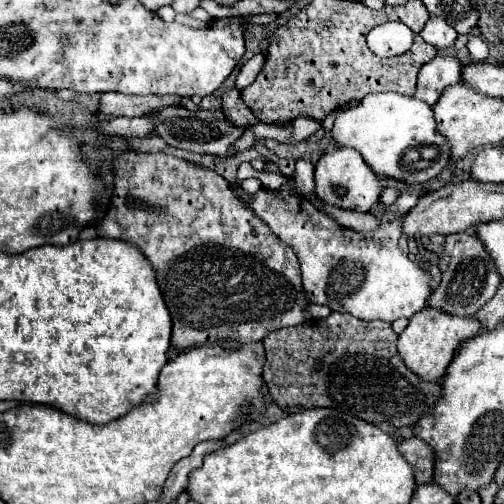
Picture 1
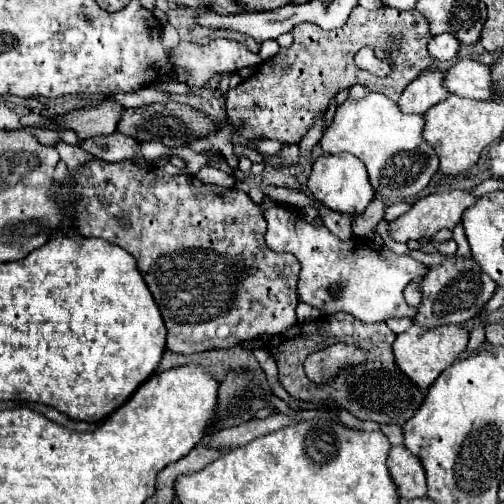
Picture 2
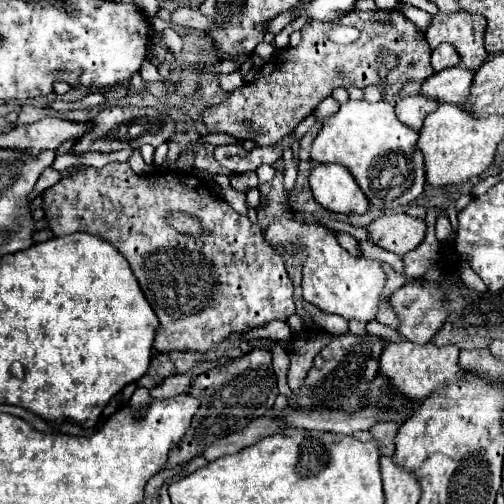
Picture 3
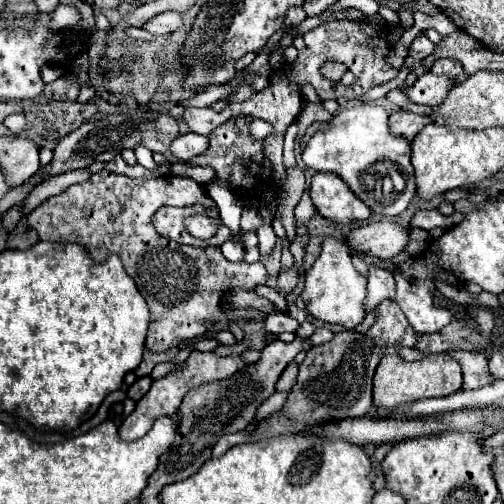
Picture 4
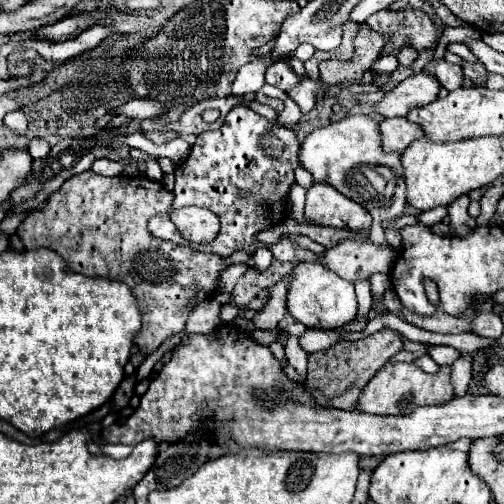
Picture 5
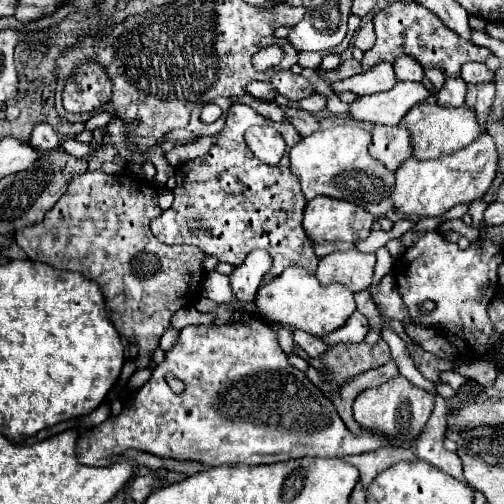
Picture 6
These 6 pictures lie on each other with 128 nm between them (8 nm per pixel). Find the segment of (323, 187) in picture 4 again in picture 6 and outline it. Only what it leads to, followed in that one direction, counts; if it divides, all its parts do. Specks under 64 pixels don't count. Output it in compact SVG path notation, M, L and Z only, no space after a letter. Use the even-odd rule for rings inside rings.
M318 196L306 204L302 222L314 244L336 240L360 242L372 232L372 224L374 216L364 208L326 196Z

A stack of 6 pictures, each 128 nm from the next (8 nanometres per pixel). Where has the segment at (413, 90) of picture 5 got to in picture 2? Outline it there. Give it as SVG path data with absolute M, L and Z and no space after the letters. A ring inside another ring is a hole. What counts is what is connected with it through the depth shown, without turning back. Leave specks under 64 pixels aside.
M460 60L444 74L444 88L450 94L474 100L488 100L494 96L490 68L476 60Z

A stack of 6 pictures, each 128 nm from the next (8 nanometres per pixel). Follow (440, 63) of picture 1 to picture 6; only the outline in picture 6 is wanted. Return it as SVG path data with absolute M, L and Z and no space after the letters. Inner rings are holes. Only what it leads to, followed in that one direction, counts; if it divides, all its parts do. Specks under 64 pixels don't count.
M374 126L368 152L390 172L396 172L400 164L412 156L408 132L400 130L398 126Z

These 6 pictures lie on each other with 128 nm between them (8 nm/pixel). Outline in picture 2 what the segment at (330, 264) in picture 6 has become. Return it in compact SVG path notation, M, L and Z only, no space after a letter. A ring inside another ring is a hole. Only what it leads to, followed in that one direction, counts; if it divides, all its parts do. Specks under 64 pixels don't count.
M454 190L454 192L442 192L442 194L430 194L430 196L424 196L420 198L412 208L410 212L398 216L396 220L388 222L388 234L392 240L396 242L410 242L410 240L424 240L424 238L432 238L438 230L442 228L448 228L452 230L460 220L462 220L462 212L472 206L476 202L476 196L472 196L470 192L460 192L460 190Z

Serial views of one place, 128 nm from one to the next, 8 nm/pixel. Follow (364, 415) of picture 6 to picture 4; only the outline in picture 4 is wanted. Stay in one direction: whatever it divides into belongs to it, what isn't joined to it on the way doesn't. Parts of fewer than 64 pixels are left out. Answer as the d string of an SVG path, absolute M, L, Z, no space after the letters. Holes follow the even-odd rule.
M398 354L386 356L380 360L374 374L372 404L376 408L398 408L426 398L450 396L462 388L462 370L456 360L446 354L428 354L424 360L406 362Z

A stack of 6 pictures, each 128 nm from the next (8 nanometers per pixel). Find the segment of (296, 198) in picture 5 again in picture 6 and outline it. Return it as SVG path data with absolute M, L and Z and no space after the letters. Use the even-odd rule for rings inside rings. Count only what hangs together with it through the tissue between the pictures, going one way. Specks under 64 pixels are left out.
M334 124L330 128L322 128L302 138L290 150L292 174L298 176L302 184L302 194L308 200L316 196L348 200L368 210L374 218L388 214L388 210L394 208L390 198L394 174L388 172L378 160L372 160L372 156L368 154L370 138L372 138L370 132L358 124ZM362 172L370 180L362 180ZM380 248L380 250L376 252L376 256L378 256L378 264L376 264L374 276L380 280L380 278L382 278L382 274L390 272L390 268L392 268L392 256L388 254L388 250L386 250L386 248Z

